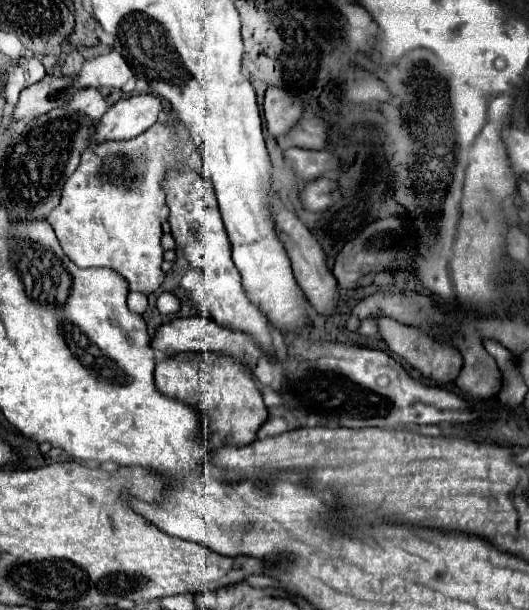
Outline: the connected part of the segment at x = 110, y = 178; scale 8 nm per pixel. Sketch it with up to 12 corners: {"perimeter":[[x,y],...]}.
{"perimeter":[[165,124],[91,144],[47,216],[79,268],[163,282]]}

